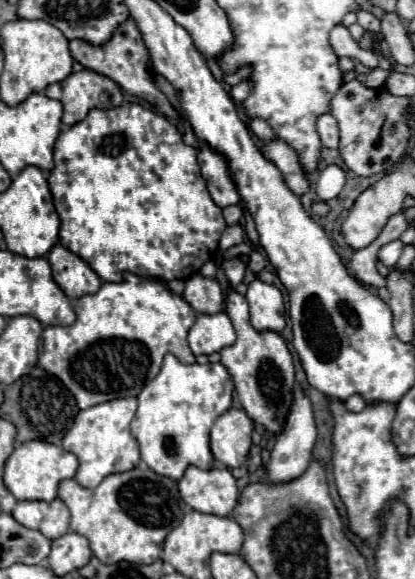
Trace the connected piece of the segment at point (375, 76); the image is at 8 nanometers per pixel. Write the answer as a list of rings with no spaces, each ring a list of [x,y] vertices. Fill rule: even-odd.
[[[373,69],[365,77],[365,85],[371,87],[371,89],[379,89],[385,83],[385,79],[387,79],[387,71],[385,69]]]

